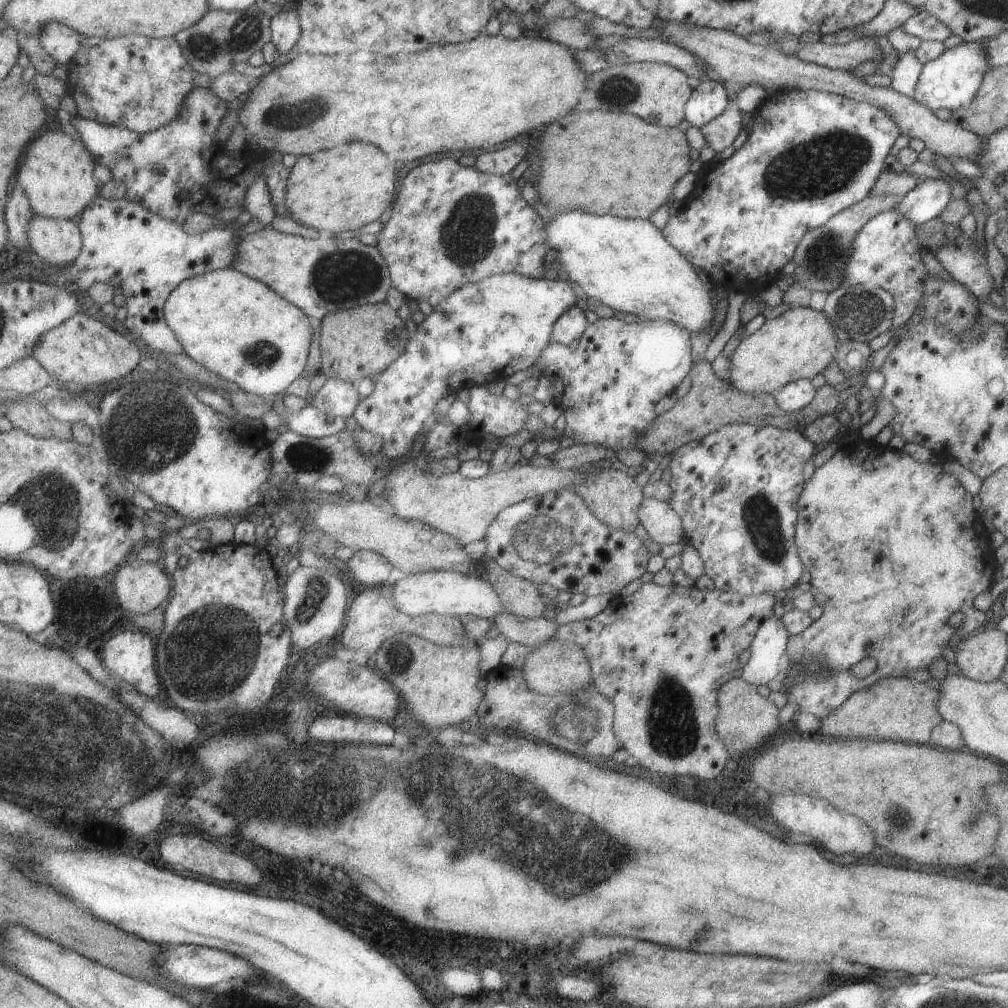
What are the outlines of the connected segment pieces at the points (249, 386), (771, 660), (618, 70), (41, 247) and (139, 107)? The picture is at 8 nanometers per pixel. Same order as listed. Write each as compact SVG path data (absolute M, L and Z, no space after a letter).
M229 267L184 280L169 296L165 318L184 344L184 352L195 362L251 393L271 398L285 394L308 367L315 334L309 315L296 304L285 300L284 296L279 296L269 285L240 270Z
M771 614L759 624L749 645L749 659L742 666L741 678L757 686L779 678L789 634L779 619Z
M649 61L610 66L589 75L589 86L581 104L575 108L583 110L605 110L605 112L629 112L659 126L677 126L684 119L684 106L692 91L692 83L684 72L668 64Z
M34 215L29 220L31 250L61 270L76 262L83 250L80 225L73 220Z
M129 35L111 40L86 38L86 48L68 66L67 93L76 101L77 113L86 119L127 127L140 133L155 132L181 116L181 108L185 108L185 98L197 88L193 84L196 73L192 61L185 56L176 37L152 39L143 35Z

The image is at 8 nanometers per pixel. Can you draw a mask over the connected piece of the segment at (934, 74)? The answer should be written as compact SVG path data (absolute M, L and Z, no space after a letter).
M961 41L954 48L945 49L939 56L922 65L915 82L913 99L932 112L967 108L981 84L984 72L989 68L982 41Z

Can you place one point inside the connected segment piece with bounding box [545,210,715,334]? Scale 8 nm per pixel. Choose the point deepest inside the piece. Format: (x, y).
(627, 265)

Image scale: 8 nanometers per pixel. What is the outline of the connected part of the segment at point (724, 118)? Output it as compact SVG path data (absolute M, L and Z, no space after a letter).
M730 104L721 114L699 128L699 132L705 138L705 144L713 152L718 154L737 138L739 130L743 128L744 124L741 114L742 112L737 106Z

